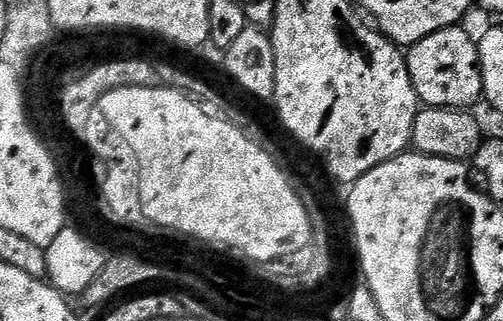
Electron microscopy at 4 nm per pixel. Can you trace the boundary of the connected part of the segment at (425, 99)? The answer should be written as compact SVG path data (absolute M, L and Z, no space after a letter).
M464 26L443 28L407 49L406 59L412 85L421 105L430 108L471 109L472 103L483 97L482 74L480 73L480 50Z

